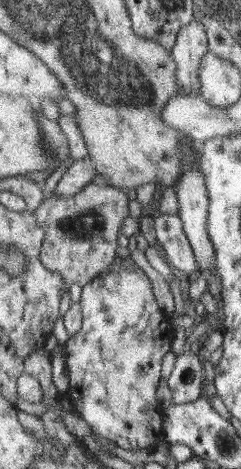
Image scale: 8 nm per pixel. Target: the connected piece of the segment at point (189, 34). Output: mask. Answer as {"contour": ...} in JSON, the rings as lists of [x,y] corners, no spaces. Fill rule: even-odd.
{"contour":[[[196,17],[176,39],[172,56],[178,63],[178,84],[192,96],[200,95],[200,69],[202,59],[209,51],[209,38],[206,25]]]}

